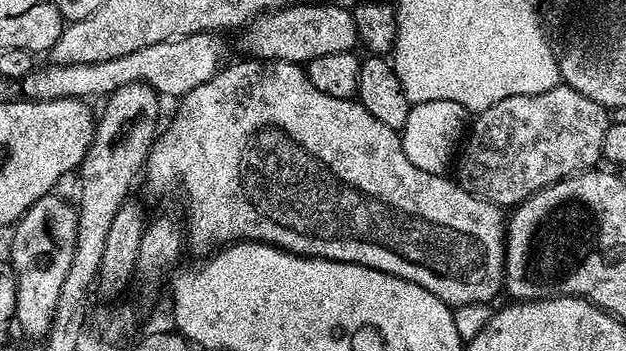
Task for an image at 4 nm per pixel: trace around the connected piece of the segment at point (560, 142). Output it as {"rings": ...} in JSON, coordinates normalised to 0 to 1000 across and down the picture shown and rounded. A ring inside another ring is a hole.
{"rings":[[[390,168],[391,171],[382,174],[380,182],[371,182],[371,177],[364,179],[359,191],[355,191],[351,205],[345,205],[335,228],[324,234],[324,245],[312,245],[312,256],[305,256],[297,274],[288,276],[284,296],[289,299],[284,302],[283,322],[276,330],[276,345],[273,345],[265,365],[262,356],[260,373],[246,396],[244,425],[238,430],[238,453],[232,459],[228,481],[228,513],[238,521],[240,541],[251,558],[260,556],[262,547],[273,544],[275,536],[289,533],[289,547],[296,556],[296,581],[292,578],[292,635],[299,664],[299,695],[304,709],[308,704],[312,715],[321,718],[319,724],[332,721],[342,701],[358,701],[388,684],[406,684],[409,695],[436,695],[439,704],[449,707],[455,718],[468,718],[474,729],[502,729],[511,741],[540,741],[542,746],[554,746],[556,752],[585,752],[588,764],[597,764],[607,775],[636,786],[650,803],[663,803],[669,815],[676,815],[676,826],[688,826],[688,838],[695,838],[695,849],[701,849],[719,872],[732,872],[730,866],[775,866],[780,855],[792,849],[794,829],[797,835],[802,829],[807,803],[807,641],[810,635],[810,615],[805,601],[800,607],[788,581],[810,587],[808,593],[826,590],[848,553],[906,501],[914,501],[922,490],[939,487],[952,476],[962,453],[963,382],[968,379],[973,356],[971,316],[947,282],[938,279],[936,271],[925,268],[915,248],[895,239],[861,271],[818,271],[816,279],[804,279],[802,288],[794,291],[789,302],[780,305],[778,313],[764,322],[757,333],[759,348],[756,350],[754,345],[751,350],[741,405],[727,456],[724,496],[730,501],[730,519],[733,524],[730,527],[727,516],[717,513],[719,504],[716,499],[696,501],[695,496],[682,496],[682,484],[669,484],[669,473],[660,470],[658,462],[652,456],[650,439],[644,439],[644,416],[641,413],[636,368],[626,365],[625,359],[612,359],[612,348],[605,348],[605,336],[599,336],[593,325],[586,325],[583,305],[569,282],[550,285],[548,279],[529,279],[529,268],[516,268],[511,256],[503,256],[503,245],[497,245],[497,234],[490,222],[490,211],[482,185],[462,182],[455,171]]]}

